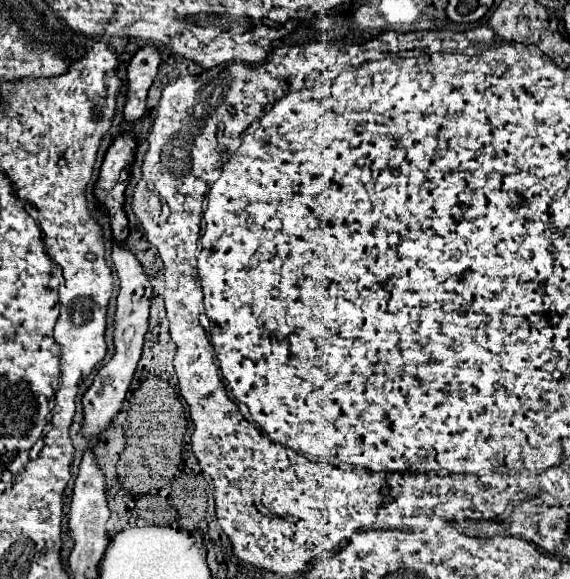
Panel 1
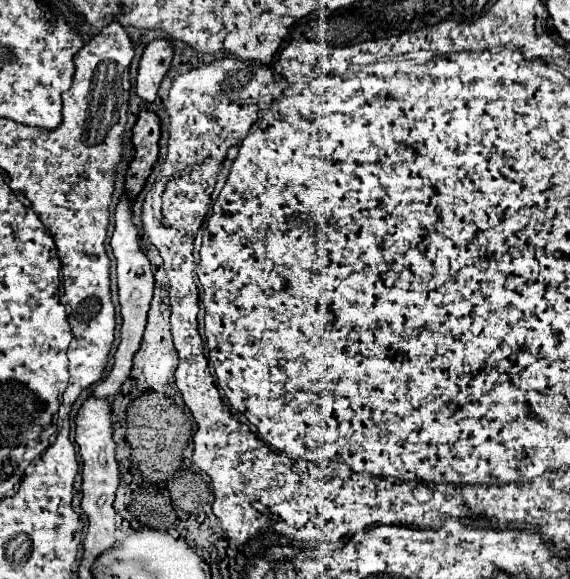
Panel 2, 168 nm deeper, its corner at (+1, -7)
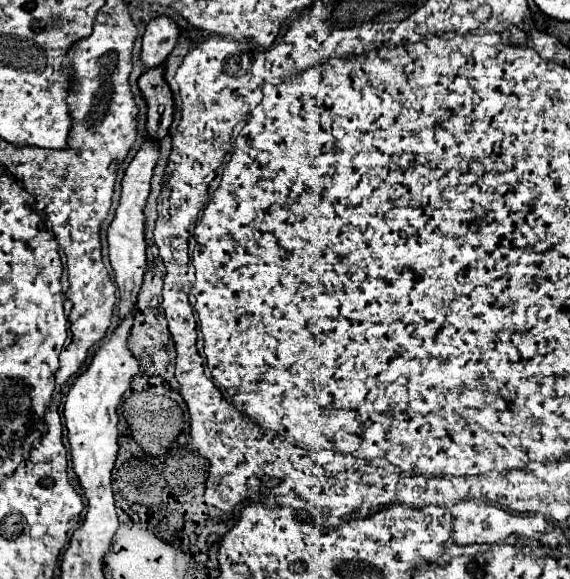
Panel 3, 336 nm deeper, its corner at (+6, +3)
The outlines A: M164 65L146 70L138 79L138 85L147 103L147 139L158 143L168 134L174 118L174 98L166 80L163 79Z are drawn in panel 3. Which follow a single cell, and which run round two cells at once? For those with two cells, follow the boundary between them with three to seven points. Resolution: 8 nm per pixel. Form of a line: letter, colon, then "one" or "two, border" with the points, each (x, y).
A: one

